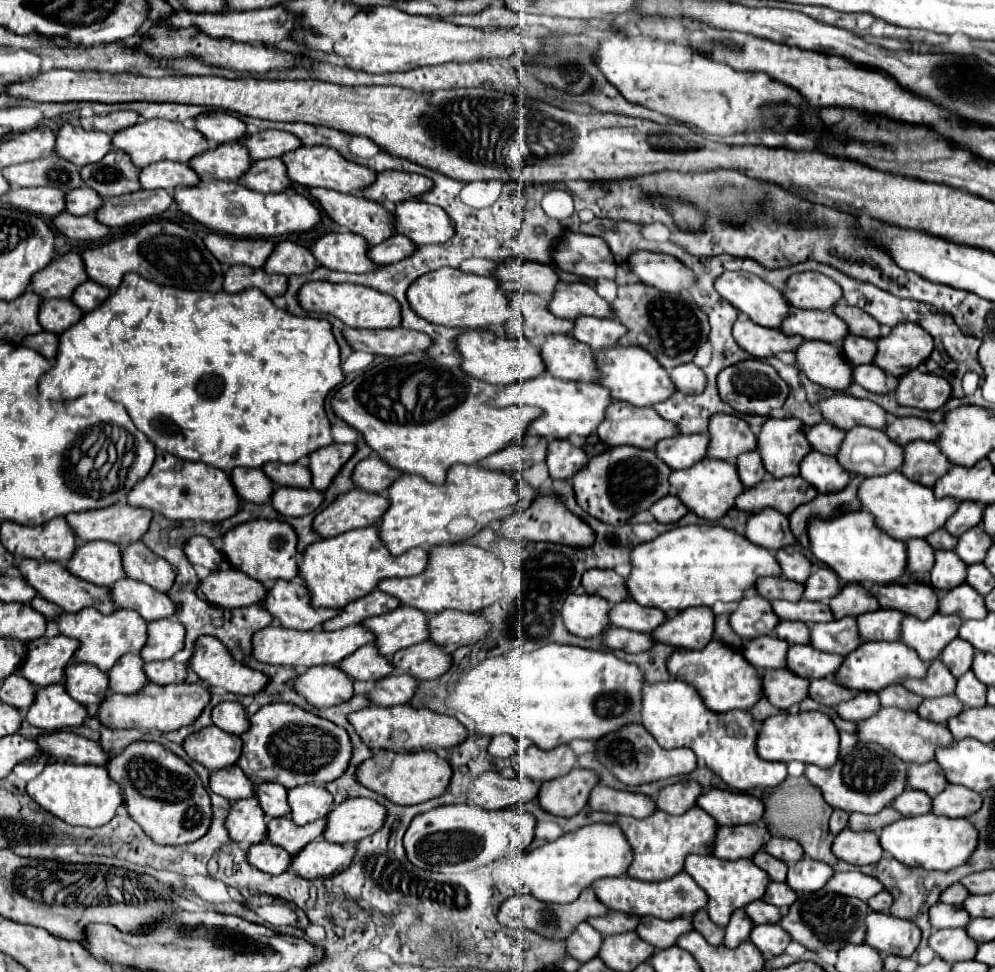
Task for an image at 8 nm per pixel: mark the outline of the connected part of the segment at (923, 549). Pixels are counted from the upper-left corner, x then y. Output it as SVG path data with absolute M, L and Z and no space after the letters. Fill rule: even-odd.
M907 540L907 572L929 572L933 552L935 550L925 540Z

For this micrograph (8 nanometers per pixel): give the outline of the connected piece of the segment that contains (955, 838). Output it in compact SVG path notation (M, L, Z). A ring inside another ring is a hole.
M933 812L915 818L901 818L879 832L881 848L895 860L907 866L921 866L925 870L949 870L967 862L977 844L977 832L965 818L935 816Z

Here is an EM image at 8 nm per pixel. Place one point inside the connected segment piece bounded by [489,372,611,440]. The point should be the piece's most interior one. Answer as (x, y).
(567, 407)

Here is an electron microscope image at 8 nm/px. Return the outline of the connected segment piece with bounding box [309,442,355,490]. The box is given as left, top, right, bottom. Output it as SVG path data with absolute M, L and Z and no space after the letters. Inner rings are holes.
M337 442L311 452L309 472L313 478L313 488L325 490L333 480L333 476L339 472L339 468L351 458L353 452L355 452L355 444L337 444Z

